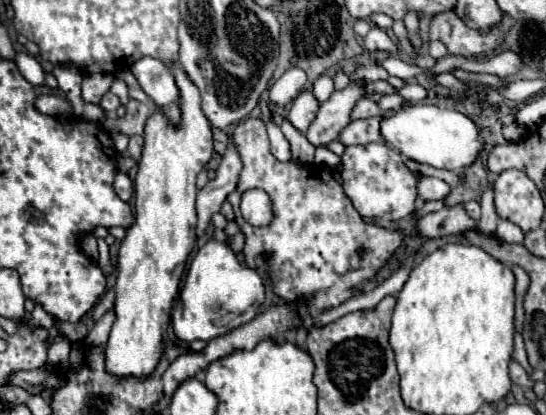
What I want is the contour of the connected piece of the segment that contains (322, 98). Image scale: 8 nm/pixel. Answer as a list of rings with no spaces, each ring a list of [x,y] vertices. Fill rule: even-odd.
[[[319,77],[315,83],[313,83],[313,97],[319,101],[319,103],[325,103],[329,97],[331,97],[331,93],[335,91],[335,87],[333,87],[333,79],[329,79],[329,77]]]

